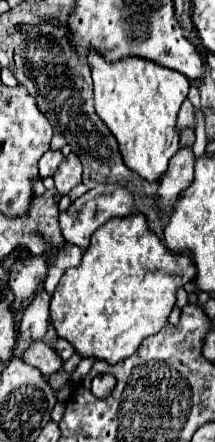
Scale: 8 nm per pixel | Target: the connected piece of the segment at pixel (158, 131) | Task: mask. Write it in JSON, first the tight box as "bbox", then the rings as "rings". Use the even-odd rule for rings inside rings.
{"bbox":[88,51,190,181],"rings":[[[90,51],[88,63],[92,69],[92,79],[94,79],[96,113],[118,139],[124,163],[132,171],[136,171],[140,177],[144,177],[146,181],[158,181],[164,175],[164,171],[168,169],[170,157],[180,149],[180,141],[178,141],[180,137],[176,131],[176,115],[180,111],[180,105],[188,97],[190,81],[180,71],[170,71],[168,67],[162,67],[154,61],[134,57],[134,55],[132,55],[132,59],[108,61],[102,55],[98,55],[98,51]]]}

